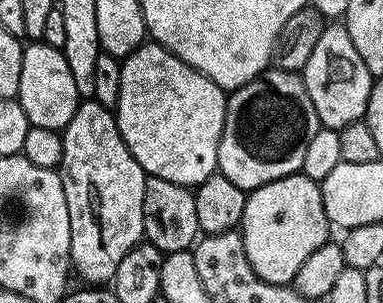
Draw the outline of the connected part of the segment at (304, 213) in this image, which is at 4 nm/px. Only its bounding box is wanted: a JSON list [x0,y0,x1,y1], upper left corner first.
[241,172,333,286]

